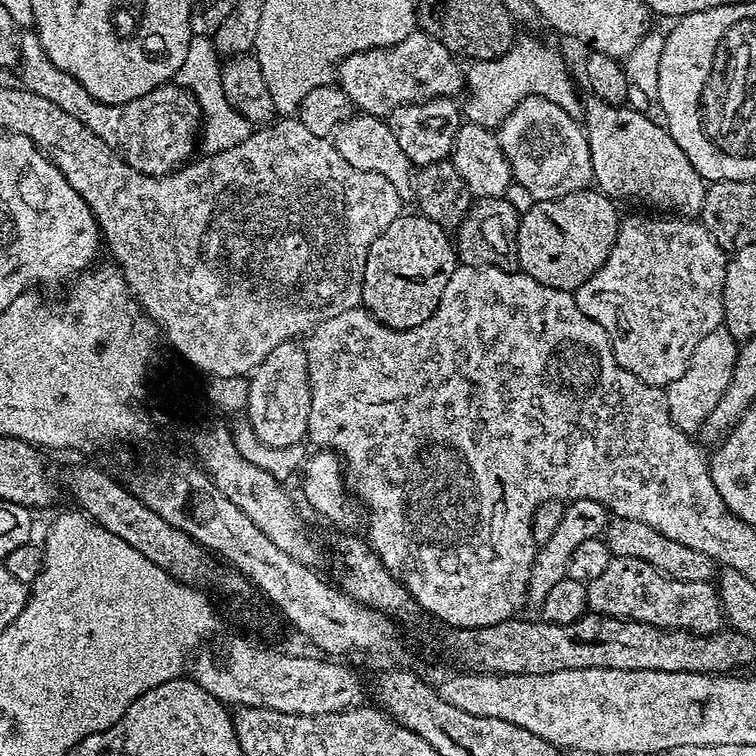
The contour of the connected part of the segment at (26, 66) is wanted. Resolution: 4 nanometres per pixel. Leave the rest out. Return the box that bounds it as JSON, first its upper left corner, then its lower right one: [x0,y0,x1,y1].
[18,30,202,176]

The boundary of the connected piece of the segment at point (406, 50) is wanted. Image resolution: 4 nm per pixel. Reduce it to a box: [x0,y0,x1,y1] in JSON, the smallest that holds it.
[336,30,466,118]

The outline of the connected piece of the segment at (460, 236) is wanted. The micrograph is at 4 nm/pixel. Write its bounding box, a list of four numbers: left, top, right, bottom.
[454,196,521,272]

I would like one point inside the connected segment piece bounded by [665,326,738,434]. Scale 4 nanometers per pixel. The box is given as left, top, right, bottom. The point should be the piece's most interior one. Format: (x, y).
(691, 398)

